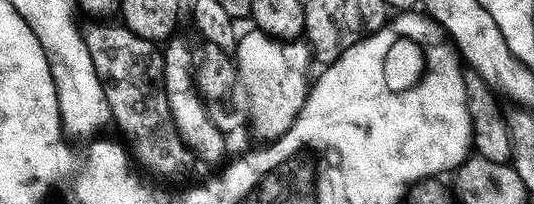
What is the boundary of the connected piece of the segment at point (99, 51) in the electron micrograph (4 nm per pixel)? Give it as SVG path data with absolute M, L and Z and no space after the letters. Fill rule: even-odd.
M110 20L91 21L90 27L82 30L82 38L86 41L92 62L96 64L96 72L102 81L104 96L108 100L108 108L113 125L119 126L128 134L137 152L145 160L147 166L162 178L178 178L190 170L192 155L186 149L186 144L178 134L172 120L172 112L168 108L168 96L164 88L164 60L163 51L157 45L140 36L136 36L124 24L113 26Z

